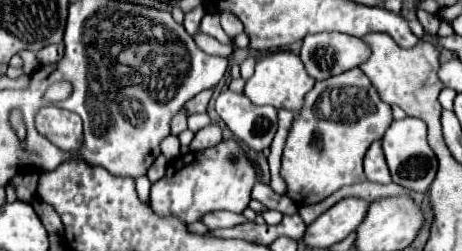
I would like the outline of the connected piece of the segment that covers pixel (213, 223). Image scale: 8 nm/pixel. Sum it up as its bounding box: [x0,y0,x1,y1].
[202,212,246,230]

